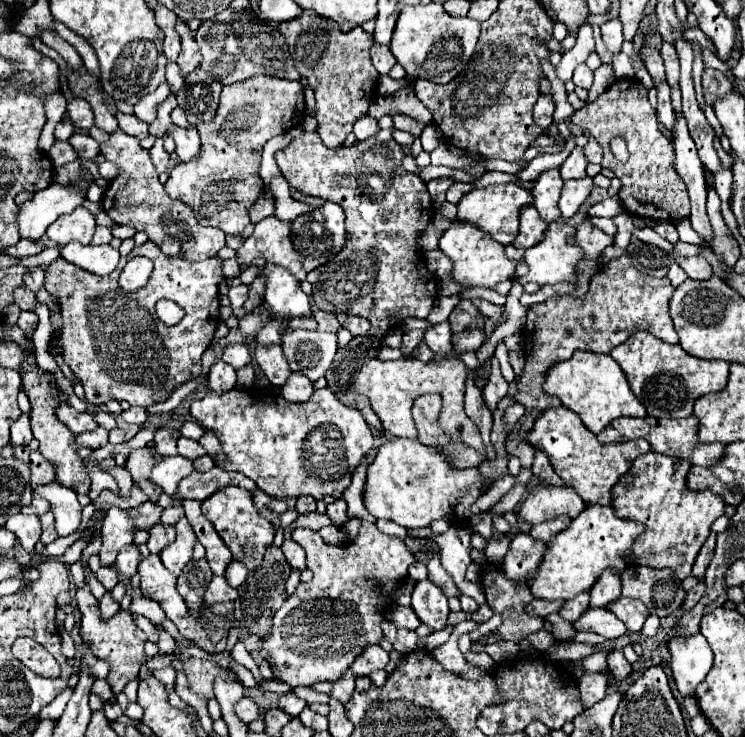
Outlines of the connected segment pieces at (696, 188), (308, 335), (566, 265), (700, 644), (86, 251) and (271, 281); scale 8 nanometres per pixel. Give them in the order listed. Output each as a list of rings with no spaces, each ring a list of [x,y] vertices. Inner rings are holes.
[[[676,112],[676,128],[672,136],[674,148],[676,148],[676,172],[682,178],[682,182],[688,188],[692,212],[690,212],[690,224],[692,228],[706,240],[712,240],[712,226],[708,224],[706,214],[706,180],[704,180],[704,168],[696,154],[696,146],[692,144],[692,138],[686,128],[686,120],[680,112]]]
[[[284,330],[282,352],[292,372],[304,374],[316,382],[330,368],[338,350],[336,334],[318,330]]]
[[[552,222],[544,234],[544,240],[526,250],[524,260],[530,266],[530,272],[520,278],[520,283],[536,282],[556,284],[556,282],[576,282],[576,264],[582,260],[580,248],[572,244],[574,226]]]
[[[700,632],[692,636],[672,636],[672,640],[668,640],[668,650],[672,654],[670,668],[678,692],[682,696],[694,694],[696,686],[712,668],[714,654],[708,642]]]
[[[70,242],[70,244],[62,246],[62,258],[66,258],[68,262],[72,262],[88,272],[104,276],[104,274],[112,274],[116,270],[120,252],[116,248],[112,248],[110,244],[82,246],[80,242]]]
[[[266,262],[262,276],[266,278],[264,300],[272,308],[272,318],[290,320],[294,316],[310,316],[310,298],[302,292],[300,280],[286,268]]]

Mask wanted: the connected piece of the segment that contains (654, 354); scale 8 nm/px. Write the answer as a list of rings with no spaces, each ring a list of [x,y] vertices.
[[[648,332],[632,334],[624,344],[616,346],[610,356],[620,364],[634,396],[646,406],[648,416],[656,418],[692,416],[692,406],[700,396],[720,392],[728,382],[728,362],[692,358],[680,344],[670,346]]]

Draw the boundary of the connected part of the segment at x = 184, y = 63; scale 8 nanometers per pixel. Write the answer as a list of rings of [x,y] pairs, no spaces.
[[[180,18],[176,20],[176,32],[182,38],[182,52],[180,52],[176,62],[182,68],[184,76],[186,76],[188,72],[192,72],[200,64],[200,48],[196,44],[194,34],[190,32],[188,24],[184,20],[180,20]]]

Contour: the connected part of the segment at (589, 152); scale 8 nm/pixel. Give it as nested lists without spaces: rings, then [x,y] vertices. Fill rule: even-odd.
[[[592,136],[588,138],[588,144],[584,146],[584,156],[592,164],[600,164],[602,162],[602,148],[600,148],[600,144],[596,144],[596,140],[592,140]]]

